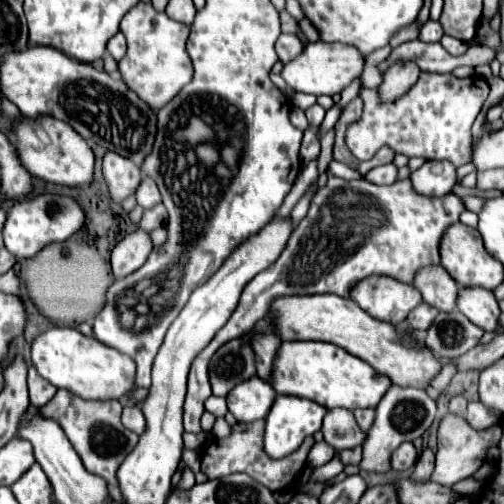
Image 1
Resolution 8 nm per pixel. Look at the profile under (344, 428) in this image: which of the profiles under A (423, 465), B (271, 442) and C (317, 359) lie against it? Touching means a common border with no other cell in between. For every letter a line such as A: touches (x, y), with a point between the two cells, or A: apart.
A: apart
B: touches (322, 419)
C: touches (341, 407)

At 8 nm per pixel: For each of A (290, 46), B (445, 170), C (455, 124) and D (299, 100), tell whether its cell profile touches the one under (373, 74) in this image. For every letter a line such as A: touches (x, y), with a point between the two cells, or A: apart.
A: apart
B: apart
C: touches (367, 88)
D: apart

